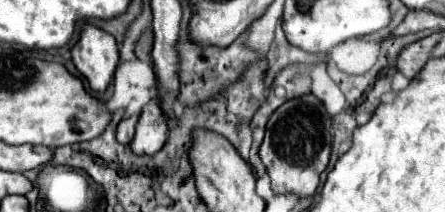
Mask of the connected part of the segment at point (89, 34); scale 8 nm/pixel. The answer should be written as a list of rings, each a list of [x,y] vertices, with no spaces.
[[[84,26],[78,44],[72,48],[72,62],[94,92],[104,92],[120,64],[114,36],[96,26]]]

